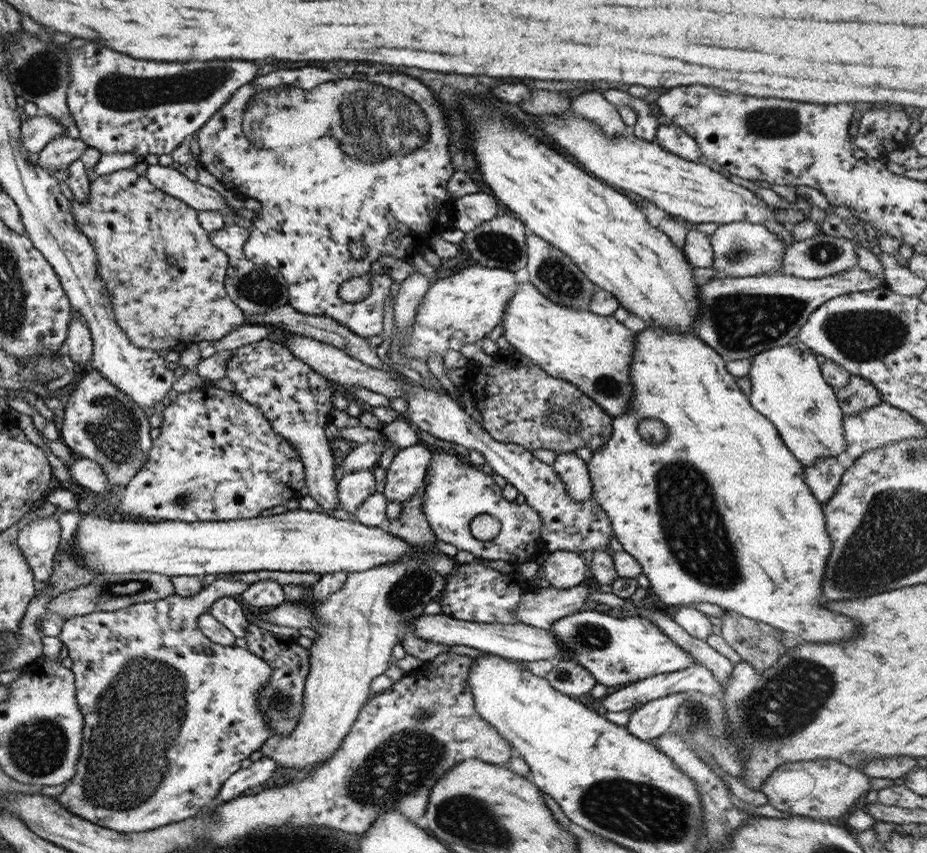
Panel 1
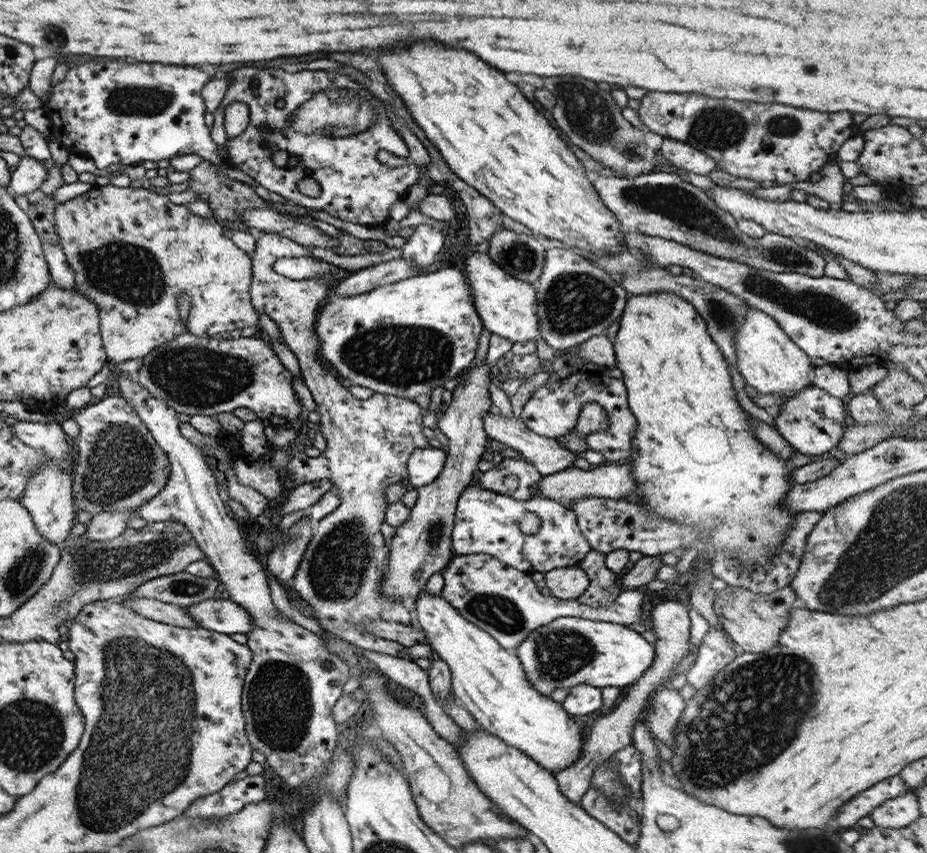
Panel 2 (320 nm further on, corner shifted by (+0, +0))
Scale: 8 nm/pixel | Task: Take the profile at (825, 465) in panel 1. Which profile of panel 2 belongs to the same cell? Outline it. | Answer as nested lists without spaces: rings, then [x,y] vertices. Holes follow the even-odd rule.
[[[813,384],[796,392],[796,395],[787,399],[773,414],[776,431],[793,450],[805,456],[833,451],[844,431],[841,423],[848,421],[844,399],[833,397]]]

